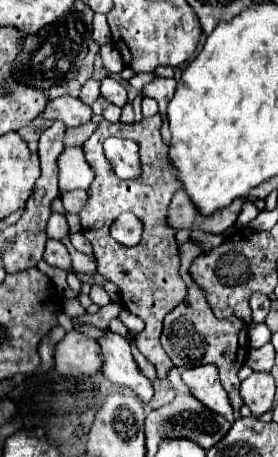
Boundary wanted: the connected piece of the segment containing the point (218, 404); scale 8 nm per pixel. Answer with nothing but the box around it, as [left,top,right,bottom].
[182,364,234,422]

